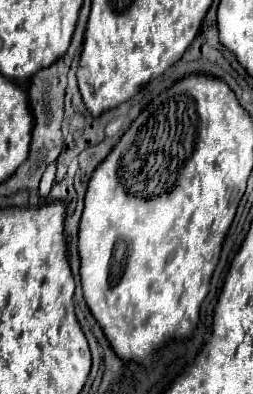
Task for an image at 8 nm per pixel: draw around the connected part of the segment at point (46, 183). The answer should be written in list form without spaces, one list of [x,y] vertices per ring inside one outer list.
[[[52,163],[52,165],[50,165],[46,171],[44,171],[44,175],[42,175],[40,189],[38,189],[40,197],[46,197],[46,195],[50,193],[50,189],[52,189],[52,183],[54,183],[54,173],[56,173],[56,165]]]

